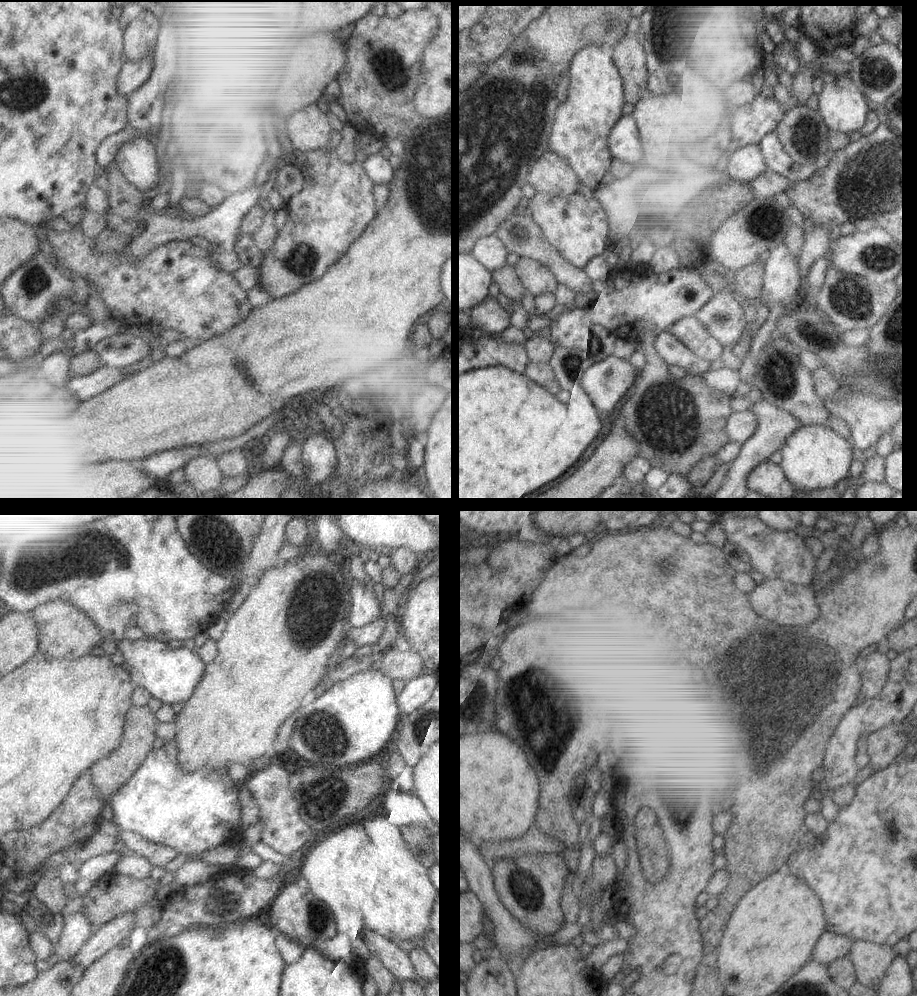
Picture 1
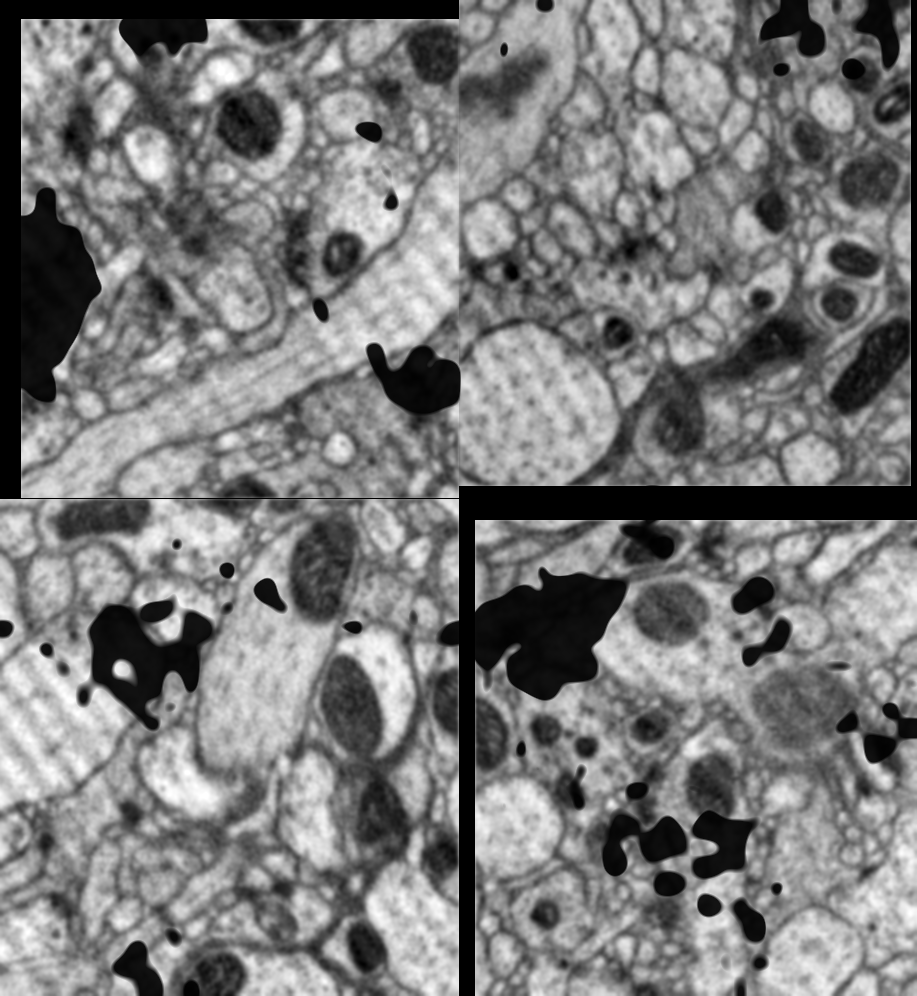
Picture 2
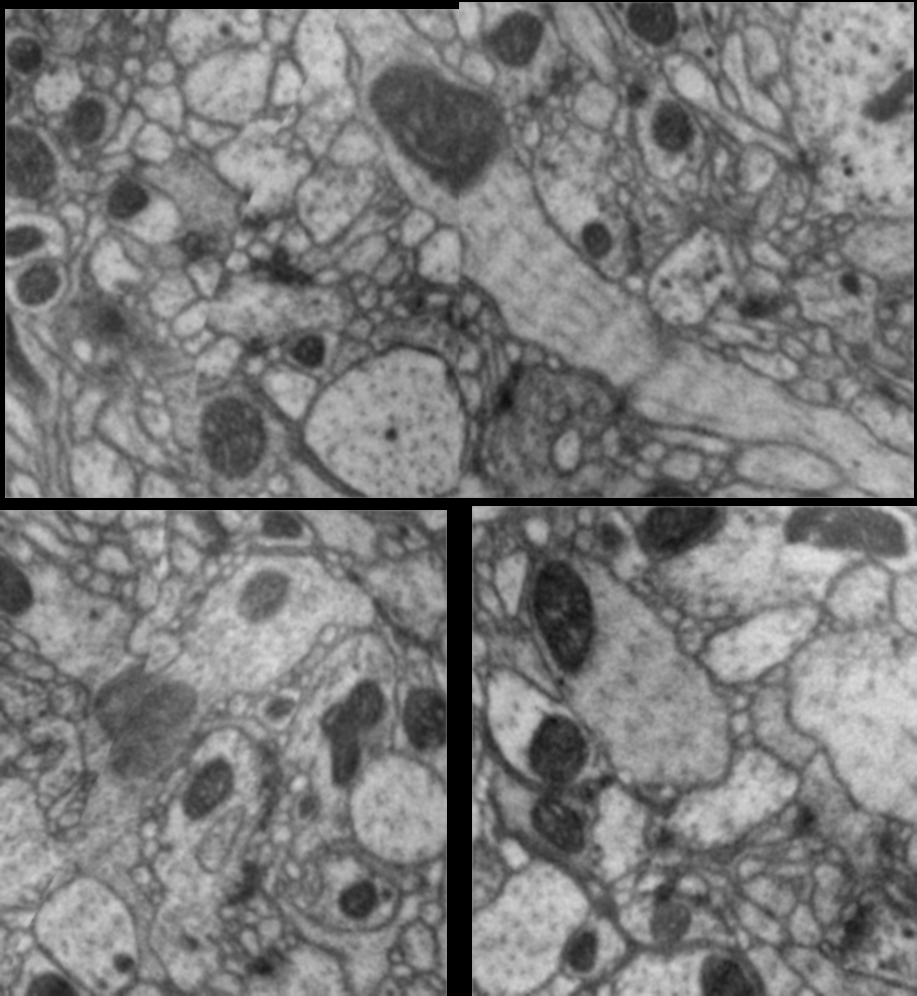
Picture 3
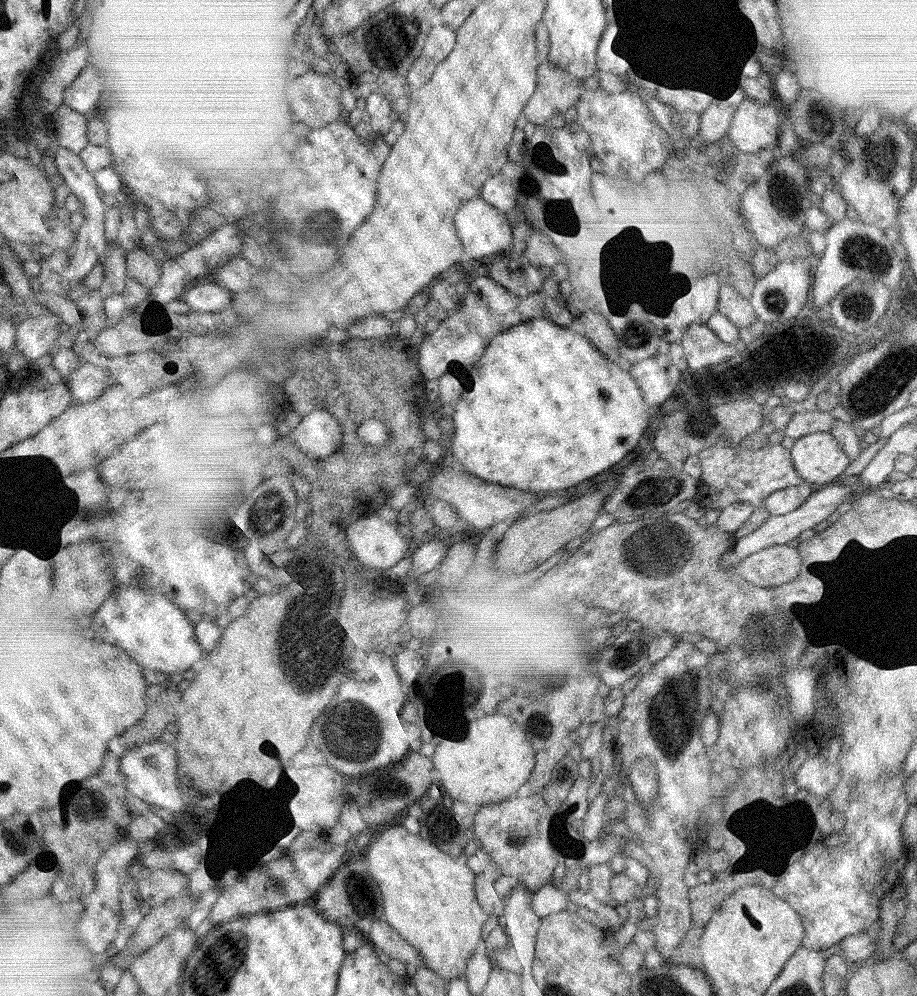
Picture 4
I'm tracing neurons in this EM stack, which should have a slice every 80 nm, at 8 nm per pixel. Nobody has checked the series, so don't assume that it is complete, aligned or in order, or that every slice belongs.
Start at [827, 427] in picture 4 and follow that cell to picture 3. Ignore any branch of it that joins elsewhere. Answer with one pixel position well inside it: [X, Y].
[121, 425]

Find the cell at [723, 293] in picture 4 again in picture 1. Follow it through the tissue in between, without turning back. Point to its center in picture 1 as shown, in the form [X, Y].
[721, 314]

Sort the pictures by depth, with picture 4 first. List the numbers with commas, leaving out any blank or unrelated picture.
4, 2, 3, 1

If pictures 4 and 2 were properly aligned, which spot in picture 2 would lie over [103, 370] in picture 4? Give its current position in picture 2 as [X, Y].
[112, 396]

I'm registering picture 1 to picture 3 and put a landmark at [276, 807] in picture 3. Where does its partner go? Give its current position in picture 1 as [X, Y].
[611, 805]

